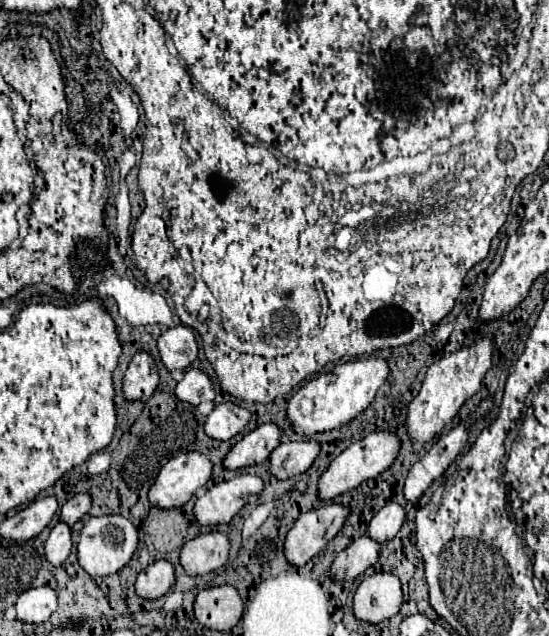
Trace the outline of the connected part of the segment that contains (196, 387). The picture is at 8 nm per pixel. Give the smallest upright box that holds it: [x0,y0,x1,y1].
[175,368,215,406]

